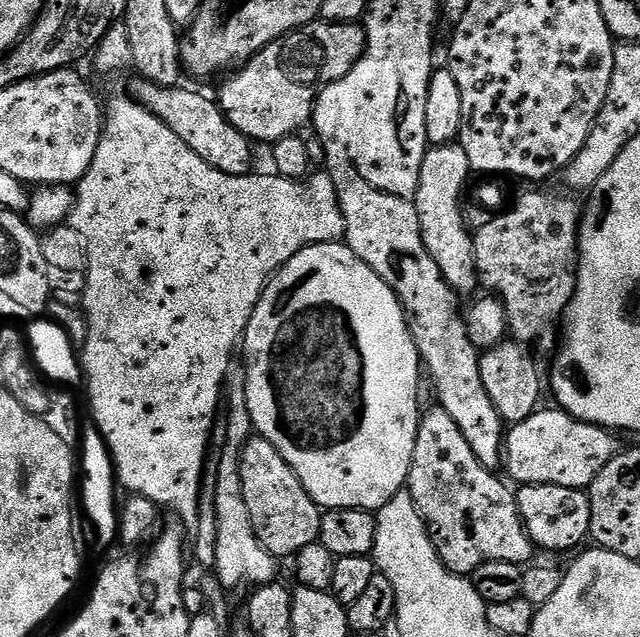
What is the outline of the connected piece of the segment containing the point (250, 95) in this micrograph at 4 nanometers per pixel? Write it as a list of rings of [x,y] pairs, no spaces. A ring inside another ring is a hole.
[[[314,21],[306,25],[306,27],[299,27],[295,31],[290,31],[280,42],[269,43],[259,54],[253,56],[244,67],[226,78],[230,79],[222,85],[221,95],[219,94],[221,111],[227,117],[227,121],[231,121],[231,125],[235,125],[235,129],[239,129],[239,133],[243,133],[250,141],[256,141],[258,144],[261,142],[266,143],[266,145],[272,145],[279,142],[283,137],[298,134],[298,132],[302,130],[300,127],[308,128],[310,126],[313,117],[313,104],[317,102],[317,94],[323,90],[327,84],[334,83],[343,78],[343,76],[361,59],[361,54],[365,52],[365,49],[365,29],[364,26],[358,25],[357,23],[327,23],[324,21]]]

